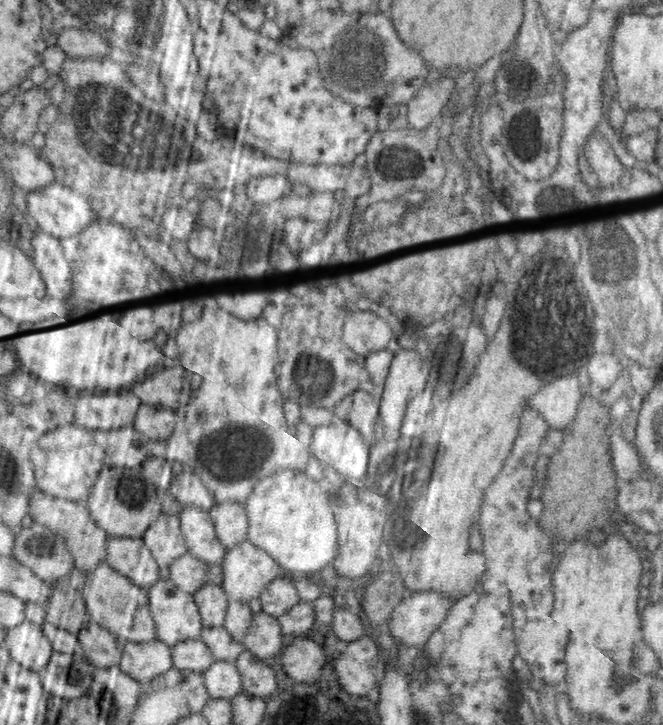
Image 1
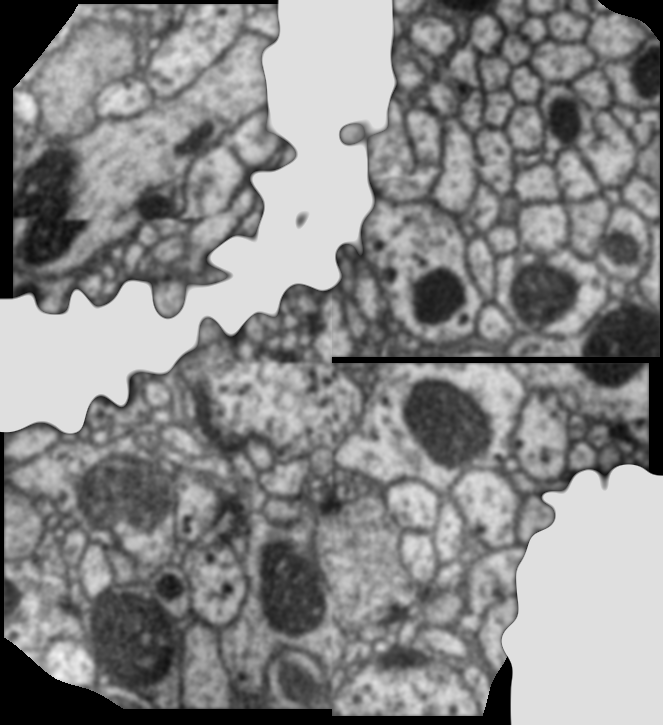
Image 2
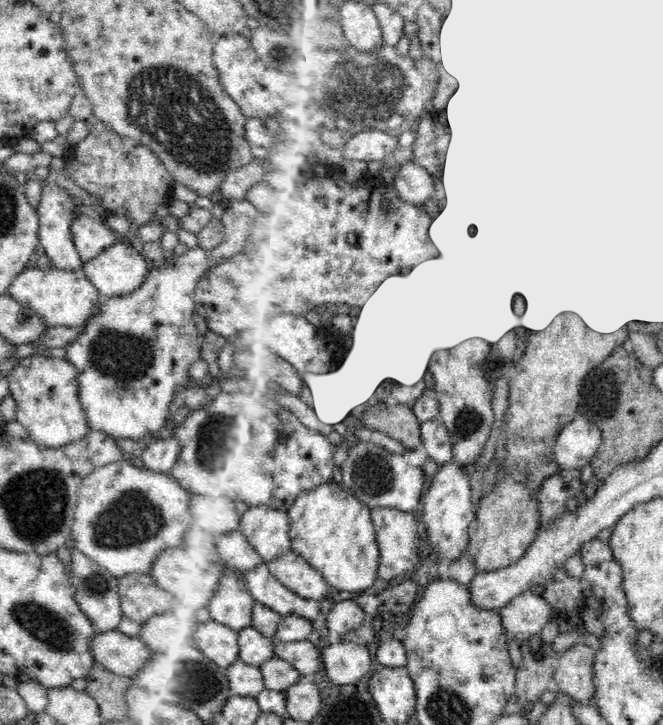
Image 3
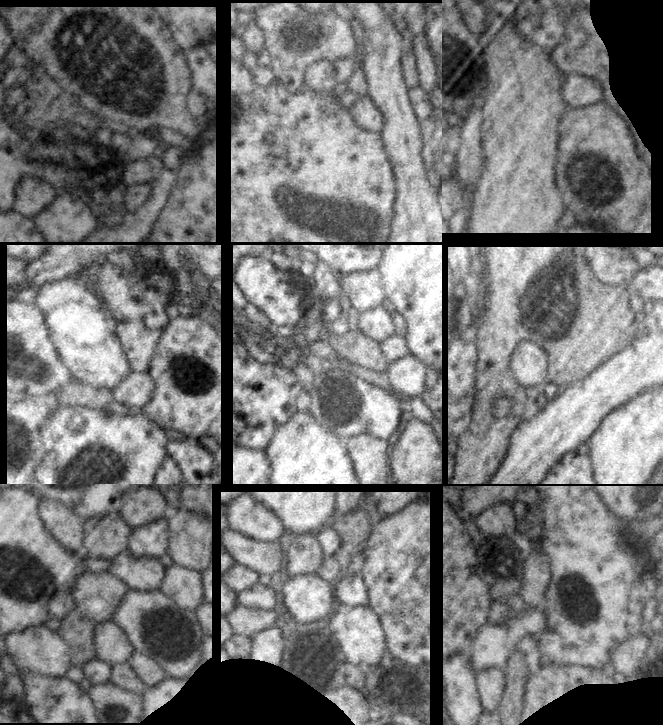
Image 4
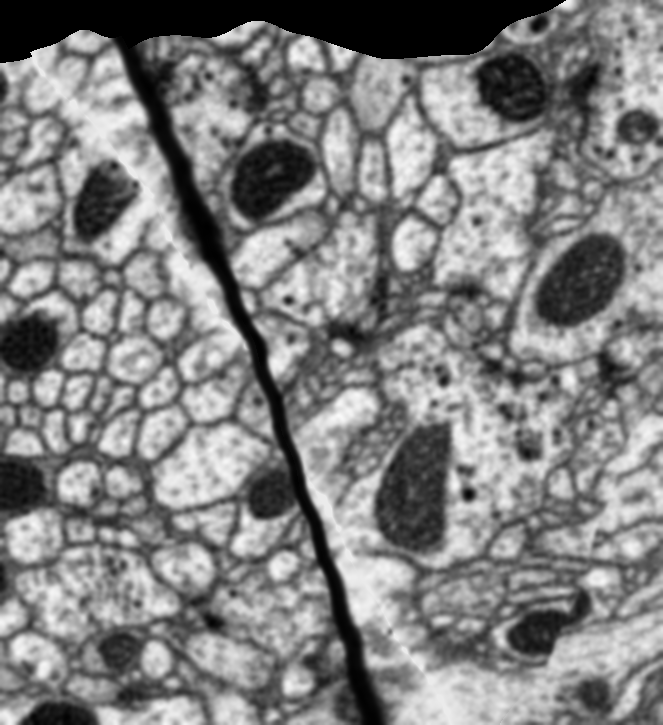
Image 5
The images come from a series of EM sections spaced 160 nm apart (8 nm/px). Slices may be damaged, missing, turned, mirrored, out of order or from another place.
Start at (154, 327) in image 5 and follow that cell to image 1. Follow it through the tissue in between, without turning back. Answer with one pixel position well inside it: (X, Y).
(122, 501)

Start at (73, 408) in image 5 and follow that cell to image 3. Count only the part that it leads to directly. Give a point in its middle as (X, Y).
(254, 647)

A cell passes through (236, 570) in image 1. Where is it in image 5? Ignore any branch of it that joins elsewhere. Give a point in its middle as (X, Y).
(159, 429)

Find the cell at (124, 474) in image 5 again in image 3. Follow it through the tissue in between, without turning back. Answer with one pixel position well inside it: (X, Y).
(346, 616)

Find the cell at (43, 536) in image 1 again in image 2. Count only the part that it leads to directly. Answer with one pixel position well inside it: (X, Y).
(624, 252)

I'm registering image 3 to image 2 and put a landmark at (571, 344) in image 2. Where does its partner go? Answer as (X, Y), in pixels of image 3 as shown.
(70, 482)

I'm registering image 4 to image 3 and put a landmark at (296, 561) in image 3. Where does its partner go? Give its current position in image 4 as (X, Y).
(241, 508)

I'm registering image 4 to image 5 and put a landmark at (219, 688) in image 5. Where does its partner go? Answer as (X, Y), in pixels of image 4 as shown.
(533, 437)

